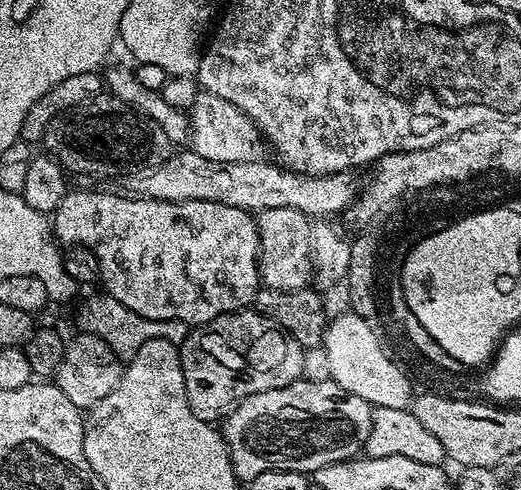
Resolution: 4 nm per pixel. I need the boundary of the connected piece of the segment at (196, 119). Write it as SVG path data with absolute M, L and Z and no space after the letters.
M214 89L199 90L198 96L192 101L188 116L188 143L201 157L216 162L252 162L262 155L264 139L258 127L244 112L236 109L234 100L227 99L225 94Z

